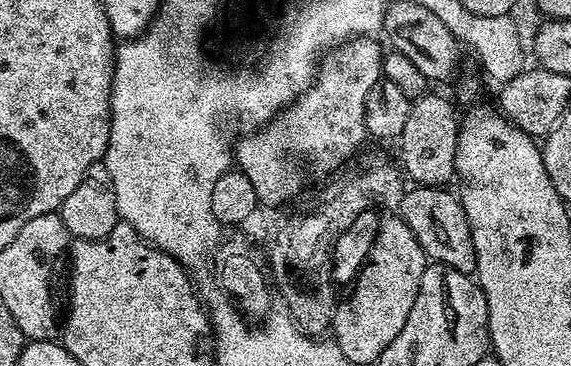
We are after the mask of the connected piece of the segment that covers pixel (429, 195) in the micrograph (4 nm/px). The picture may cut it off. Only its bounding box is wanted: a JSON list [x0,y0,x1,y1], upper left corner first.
[399,185,477,275]

